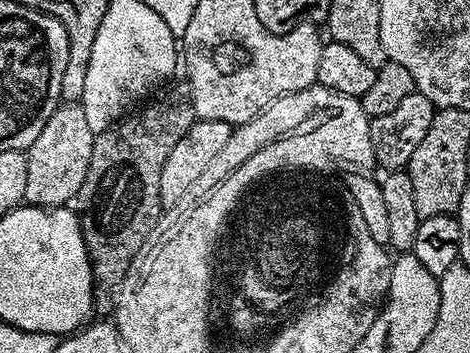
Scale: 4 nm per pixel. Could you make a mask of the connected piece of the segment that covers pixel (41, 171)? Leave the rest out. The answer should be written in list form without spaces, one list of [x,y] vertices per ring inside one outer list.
[[[61,103],[47,119],[39,139],[31,143],[27,159],[27,191],[25,201],[42,207],[65,207],[76,198],[83,179],[87,179],[87,167],[91,163],[94,133],[87,124],[81,103]]]

